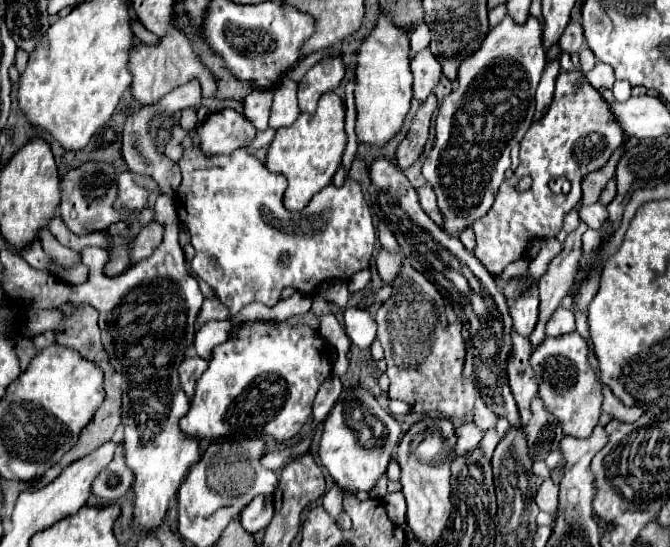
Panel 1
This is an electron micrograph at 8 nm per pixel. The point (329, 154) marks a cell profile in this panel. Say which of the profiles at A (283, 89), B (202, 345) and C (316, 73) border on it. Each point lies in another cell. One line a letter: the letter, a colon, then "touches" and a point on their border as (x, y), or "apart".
A: touches (290, 124)
B: apart
C: touches (317, 103)

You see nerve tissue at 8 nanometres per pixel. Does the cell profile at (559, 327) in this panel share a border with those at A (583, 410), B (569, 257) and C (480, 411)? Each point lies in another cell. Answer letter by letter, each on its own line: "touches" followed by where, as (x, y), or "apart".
A: touches (561, 335)
B: touches (548, 320)
C: apart

